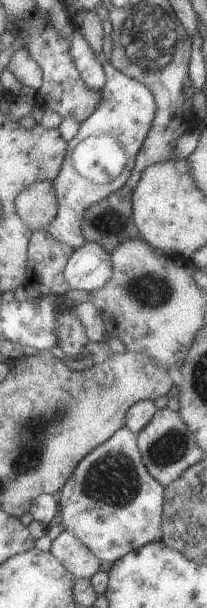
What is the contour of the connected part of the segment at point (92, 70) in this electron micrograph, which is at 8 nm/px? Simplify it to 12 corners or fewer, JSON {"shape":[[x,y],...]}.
{"shape":[[80,29],[69,37],[70,57],[86,89],[104,85],[102,65]]}

